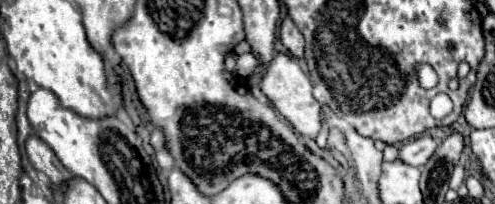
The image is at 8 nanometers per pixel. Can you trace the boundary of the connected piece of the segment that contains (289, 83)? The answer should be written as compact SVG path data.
M277 53L267 67L263 79L261 79L261 91L267 95L267 99L273 103L273 107L295 127L297 133L301 133L307 139L315 139L321 131L321 117L319 117L319 103L313 97L313 87L309 77L301 71L301 67L295 63L293 57Z

